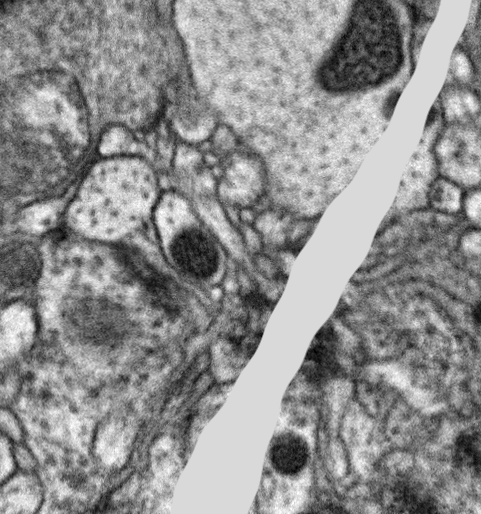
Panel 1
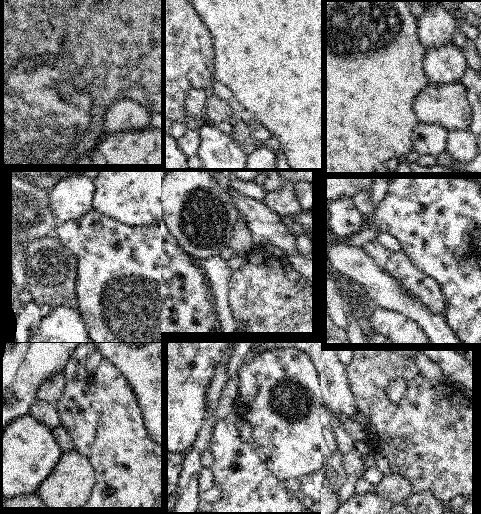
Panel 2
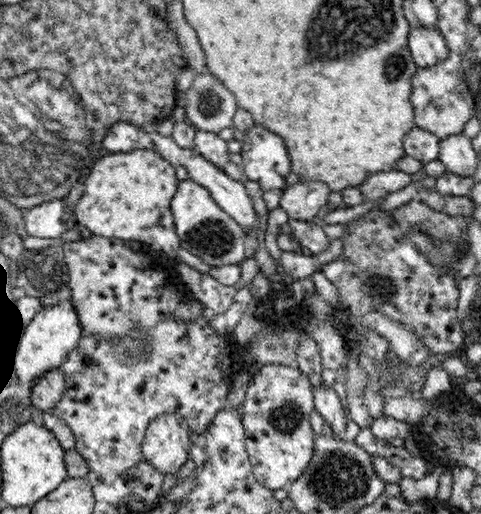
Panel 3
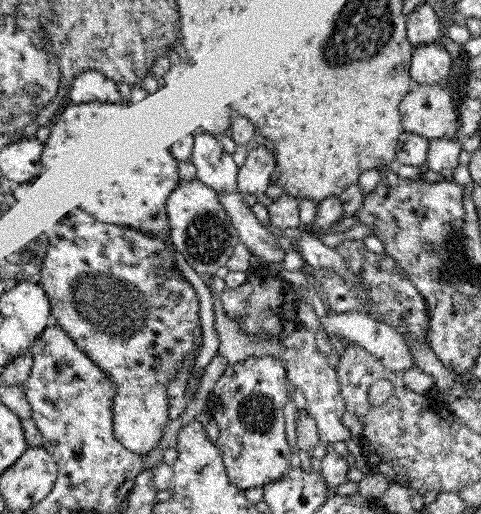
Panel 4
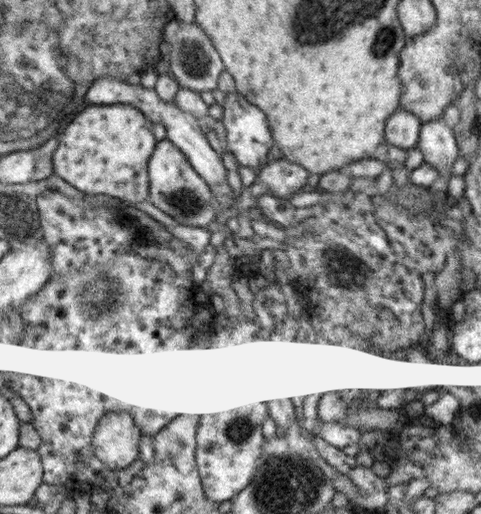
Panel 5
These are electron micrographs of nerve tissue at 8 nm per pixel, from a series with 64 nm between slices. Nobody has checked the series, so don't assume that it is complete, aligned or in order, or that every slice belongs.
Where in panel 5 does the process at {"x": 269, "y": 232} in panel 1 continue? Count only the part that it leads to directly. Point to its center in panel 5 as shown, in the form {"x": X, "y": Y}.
{"x": 284, "y": 178}

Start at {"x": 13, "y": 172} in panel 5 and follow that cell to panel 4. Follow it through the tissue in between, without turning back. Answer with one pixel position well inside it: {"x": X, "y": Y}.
{"x": 20, "y": 163}

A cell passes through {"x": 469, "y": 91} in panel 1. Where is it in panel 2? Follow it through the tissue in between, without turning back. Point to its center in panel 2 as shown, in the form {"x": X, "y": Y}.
{"x": 444, "y": 64}

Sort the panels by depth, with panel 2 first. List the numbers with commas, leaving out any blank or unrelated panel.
2, 4, 1, 3, 5

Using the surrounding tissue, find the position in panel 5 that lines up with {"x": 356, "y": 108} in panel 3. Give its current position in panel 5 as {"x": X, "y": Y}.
{"x": 341, "y": 90}

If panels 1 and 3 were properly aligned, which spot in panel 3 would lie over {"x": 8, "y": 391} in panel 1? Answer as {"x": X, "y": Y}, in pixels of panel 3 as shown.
{"x": 55, "y": 398}

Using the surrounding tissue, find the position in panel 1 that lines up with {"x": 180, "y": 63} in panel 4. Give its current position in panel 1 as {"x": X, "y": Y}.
{"x": 189, "y": 109}

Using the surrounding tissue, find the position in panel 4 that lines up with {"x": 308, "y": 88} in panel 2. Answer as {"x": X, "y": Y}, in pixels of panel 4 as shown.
{"x": 304, "y": 104}

